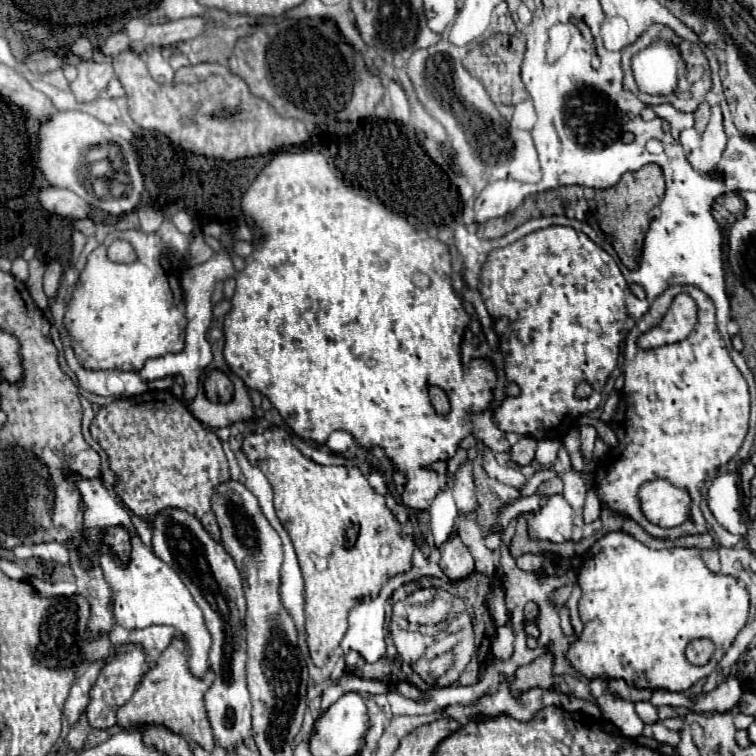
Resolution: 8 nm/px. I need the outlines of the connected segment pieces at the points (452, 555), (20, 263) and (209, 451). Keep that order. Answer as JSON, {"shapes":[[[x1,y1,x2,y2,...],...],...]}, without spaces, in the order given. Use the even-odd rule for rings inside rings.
{"shapes":[[[457,536,449,538,449,572,445,572,451,580,467,578,473,572,473,558,469,550,461,544]],[[15,258,13,260,13,268,11,268,11,274,15,278,19,278,21,282,25,282,29,278,29,270,27,270,27,262,23,258]],[[145,392,145,394,133,396,133,398,113,400,111,404,99,408,99,412,91,424,91,434,101,444,101,448,109,454,111,468,119,478,117,492,123,496,125,504,133,512,137,512,137,516,145,516,145,518,153,520,163,508,169,508,169,506,183,508,183,510,191,512,215,540,219,540,219,526,217,526,217,520,211,510,209,500,211,500,215,486,231,480,227,458,223,454,221,442,215,436,215,432,205,428,185,408,185,404,177,402,177,398,171,396,171,392]]]}

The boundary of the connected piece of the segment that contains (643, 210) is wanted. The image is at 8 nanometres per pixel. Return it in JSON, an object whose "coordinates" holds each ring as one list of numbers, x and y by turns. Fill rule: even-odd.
{"coordinates":[[647,164,637,172,623,174,619,184,615,184,609,190,585,188,585,196,589,196,589,211,591,212,589,216,594,216,601,230,611,240,621,262,629,270,635,270,639,266,643,238,649,228,649,210,661,202,663,194,665,194,665,180,657,164]]}

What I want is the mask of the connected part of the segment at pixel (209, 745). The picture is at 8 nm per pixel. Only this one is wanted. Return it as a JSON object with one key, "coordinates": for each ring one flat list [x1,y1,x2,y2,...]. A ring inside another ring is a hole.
{"coordinates":[[183,638,171,642,171,646,157,660,155,668,151,668,143,676,143,680,137,686,131,700,125,706,119,708,117,724,125,730,137,728,139,732,143,732,147,726,165,726,167,730,171,730,175,734,181,734,181,736,187,736,189,740,197,742,203,750,211,752,215,748,215,738,213,738,213,732,211,732,211,726,209,726,209,720,207,720,203,696,213,682,213,672,209,670,203,680,195,678,189,672,185,650,187,648,185,648]]}

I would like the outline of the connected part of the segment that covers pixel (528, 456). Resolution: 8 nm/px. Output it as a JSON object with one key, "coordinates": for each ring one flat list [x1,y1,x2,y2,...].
{"coordinates":[[523,436,513,448,511,448,511,460,515,464,531,464,535,458,535,448,537,448,537,440,531,436]]}

